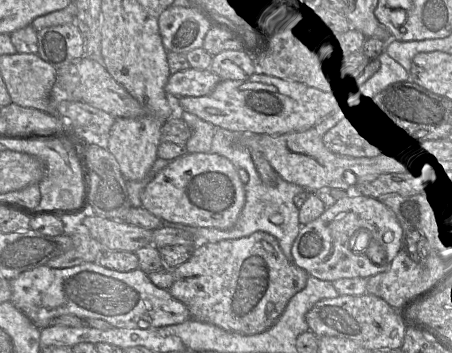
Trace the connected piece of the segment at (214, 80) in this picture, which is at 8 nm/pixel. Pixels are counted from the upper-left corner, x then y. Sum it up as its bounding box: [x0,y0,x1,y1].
[165,68,221,97]

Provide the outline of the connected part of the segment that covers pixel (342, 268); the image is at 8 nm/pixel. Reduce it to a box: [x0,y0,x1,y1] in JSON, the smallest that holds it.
[291,196,403,282]

